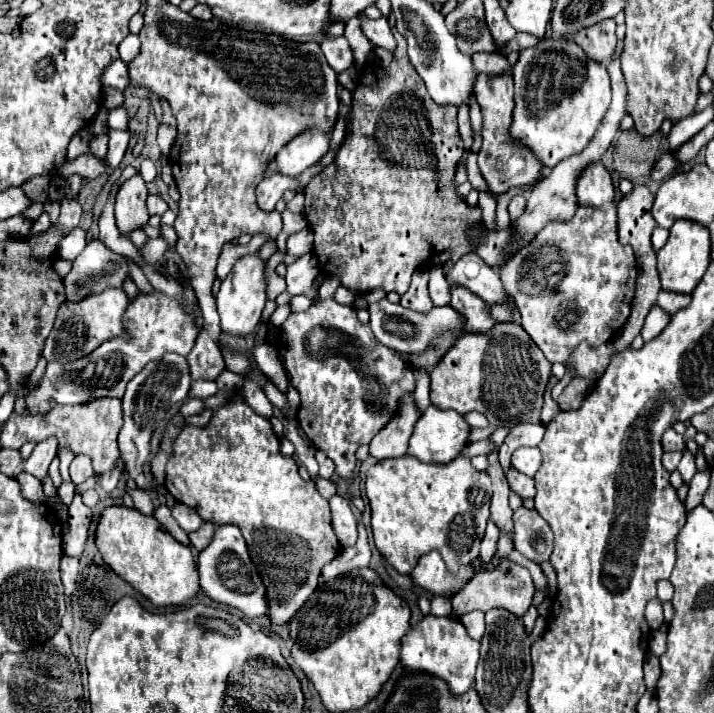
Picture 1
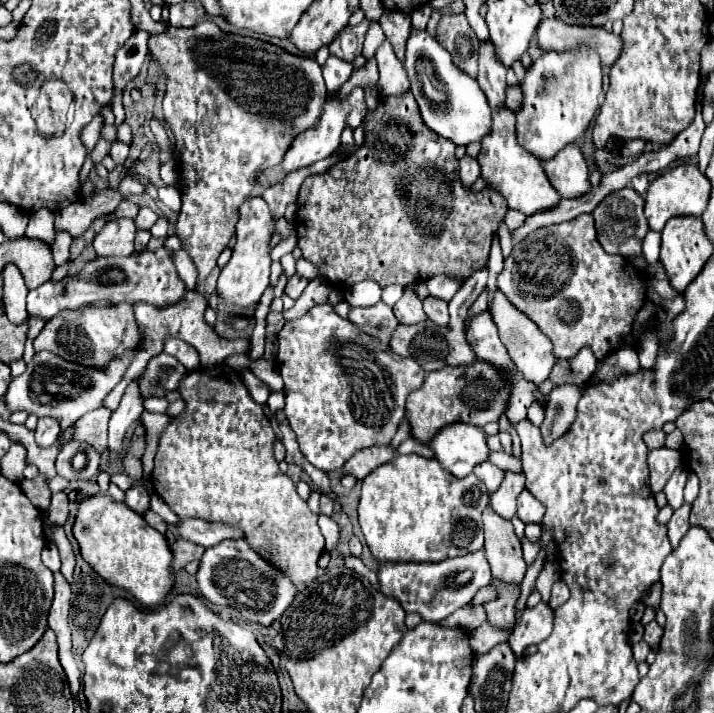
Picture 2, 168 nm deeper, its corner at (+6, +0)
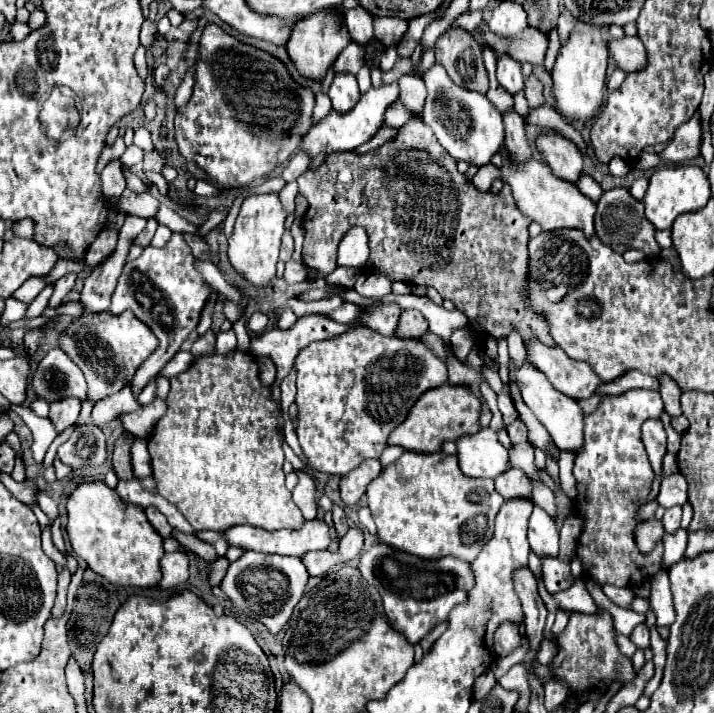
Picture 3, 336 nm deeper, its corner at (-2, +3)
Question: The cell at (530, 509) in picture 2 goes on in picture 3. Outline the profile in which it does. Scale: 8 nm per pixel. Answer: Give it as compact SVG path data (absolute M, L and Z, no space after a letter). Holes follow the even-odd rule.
M535 506L529 518L529 544L537 556L557 556L559 552L559 530L541 506Z

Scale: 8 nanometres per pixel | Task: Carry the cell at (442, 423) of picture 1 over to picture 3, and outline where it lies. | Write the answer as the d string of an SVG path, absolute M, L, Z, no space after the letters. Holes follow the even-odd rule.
M489 426L477 434L463 434L457 438L459 468L467 476L495 478L509 468L509 456L505 446L497 440L495 430Z

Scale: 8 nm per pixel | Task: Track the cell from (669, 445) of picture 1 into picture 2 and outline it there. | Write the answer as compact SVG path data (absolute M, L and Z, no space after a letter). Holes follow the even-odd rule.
M659 429L659 431L647 431L645 437L643 437L647 449L659 449L665 445L665 433Z

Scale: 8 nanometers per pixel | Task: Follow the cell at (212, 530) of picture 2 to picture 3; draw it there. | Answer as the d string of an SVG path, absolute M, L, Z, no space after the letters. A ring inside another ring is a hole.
M315 518L307 522L301 530L263 530L257 526L231 526L225 532L225 538L229 546L239 546L245 550L255 552L267 552L267 554L285 554L285 556L303 556L311 550L327 548L329 538L329 526Z

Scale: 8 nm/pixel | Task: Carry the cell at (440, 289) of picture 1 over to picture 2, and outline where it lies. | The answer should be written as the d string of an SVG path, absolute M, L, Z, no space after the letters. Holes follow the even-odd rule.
M427 297L423 301L423 309L425 309L425 315L441 325L441 327L447 327L449 325L449 311L447 311L447 303L441 301L441 299L435 299L435 297Z

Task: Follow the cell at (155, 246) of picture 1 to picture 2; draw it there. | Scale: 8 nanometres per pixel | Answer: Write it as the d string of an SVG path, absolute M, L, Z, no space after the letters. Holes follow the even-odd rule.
M175 251L175 267L179 271L179 277L185 281L187 289L195 289L197 287L197 273L195 273L195 265L191 261L191 257L187 257L187 253Z

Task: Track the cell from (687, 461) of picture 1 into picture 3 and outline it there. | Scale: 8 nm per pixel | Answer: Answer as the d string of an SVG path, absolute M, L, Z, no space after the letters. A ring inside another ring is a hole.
M673 506L673 508L667 508L665 510L665 516L663 516L663 526L667 532L675 532L681 524L681 506Z

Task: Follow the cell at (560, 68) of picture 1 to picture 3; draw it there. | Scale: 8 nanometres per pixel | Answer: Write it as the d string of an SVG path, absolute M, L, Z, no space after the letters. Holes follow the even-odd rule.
M577 22L569 42L563 44L563 48L557 54L551 80L553 80L553 98L555 98L555 110L567 120L567 122L587 122L591 120L597 110L603 104L605 94L605 70L607 70L607 36L601 34L595 26L587 26L583 22Z

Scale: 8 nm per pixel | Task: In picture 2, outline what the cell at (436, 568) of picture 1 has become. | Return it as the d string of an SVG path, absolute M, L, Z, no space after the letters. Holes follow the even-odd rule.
M485 551L467 553L463 557L445 559L439 563L381 563L377 569L379 591L401 603L403 611L419 613L423 621L441 621L459 607L471 603L475 593L491 583L491 571Z

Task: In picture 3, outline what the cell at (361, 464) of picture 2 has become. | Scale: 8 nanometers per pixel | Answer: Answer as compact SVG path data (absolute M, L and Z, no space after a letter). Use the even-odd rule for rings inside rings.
M367 458L361 462L357 468L353 468L349 474L345 474L339 482L341 488L341 498L347 506L355 506L357 500L365 494L369 482L379 476L381 472L381 462L377 458Z

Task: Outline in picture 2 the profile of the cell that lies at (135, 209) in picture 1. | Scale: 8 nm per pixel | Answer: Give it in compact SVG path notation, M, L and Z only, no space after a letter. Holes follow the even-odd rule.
M133 219L107 221L105 229L93 241L97 257L127 257L127 255L131 255L135 231L137 229L135 229Z

